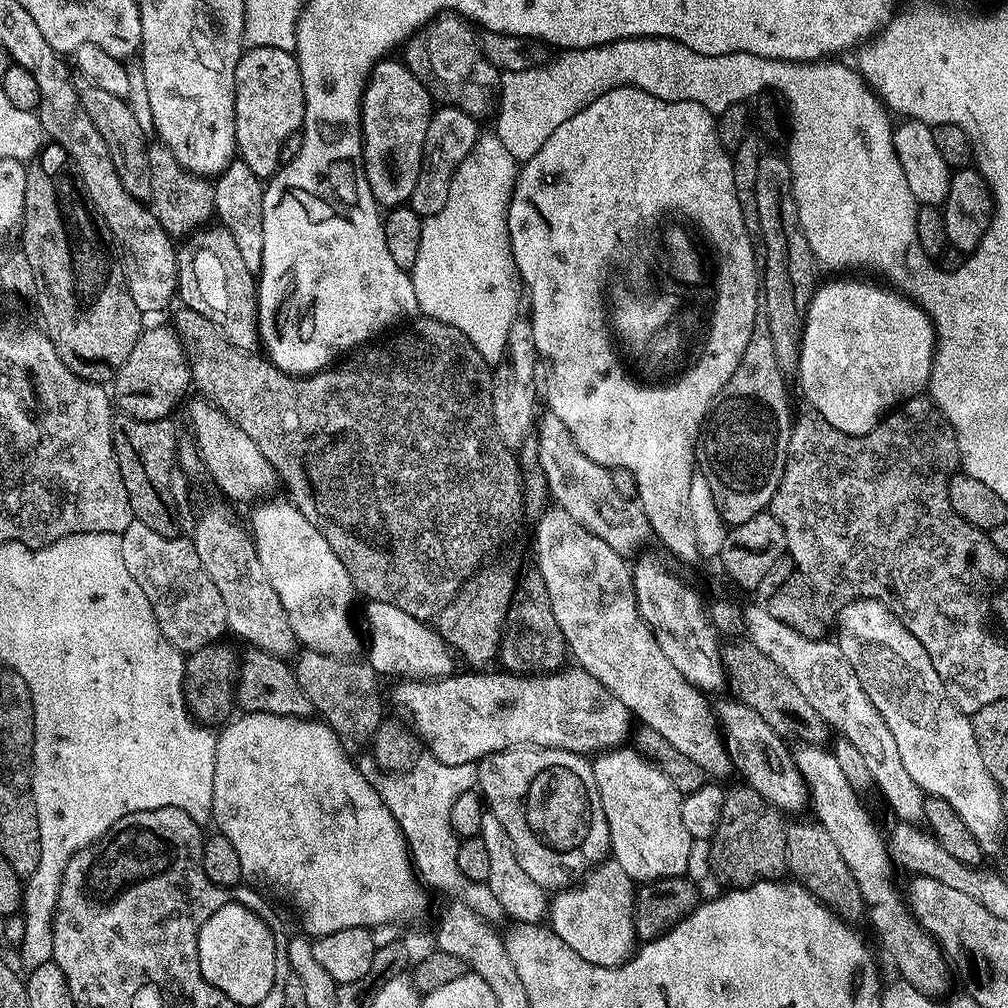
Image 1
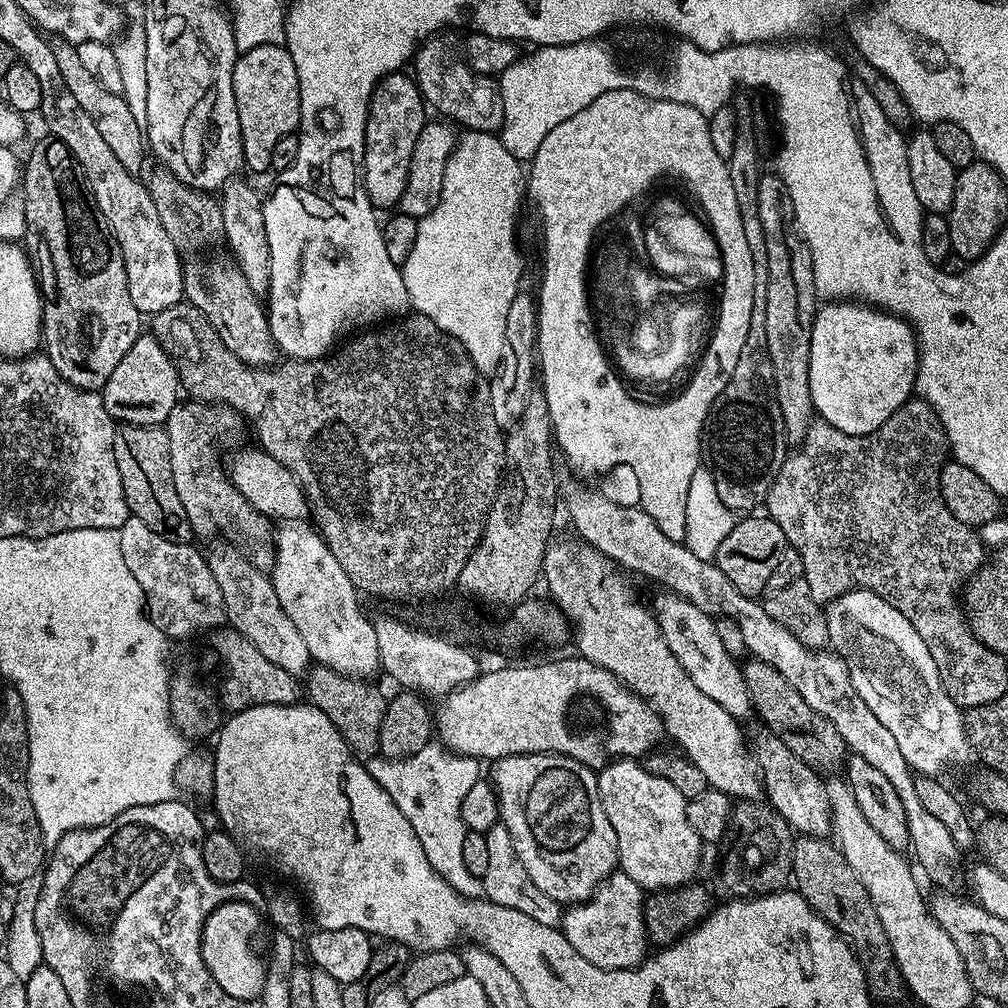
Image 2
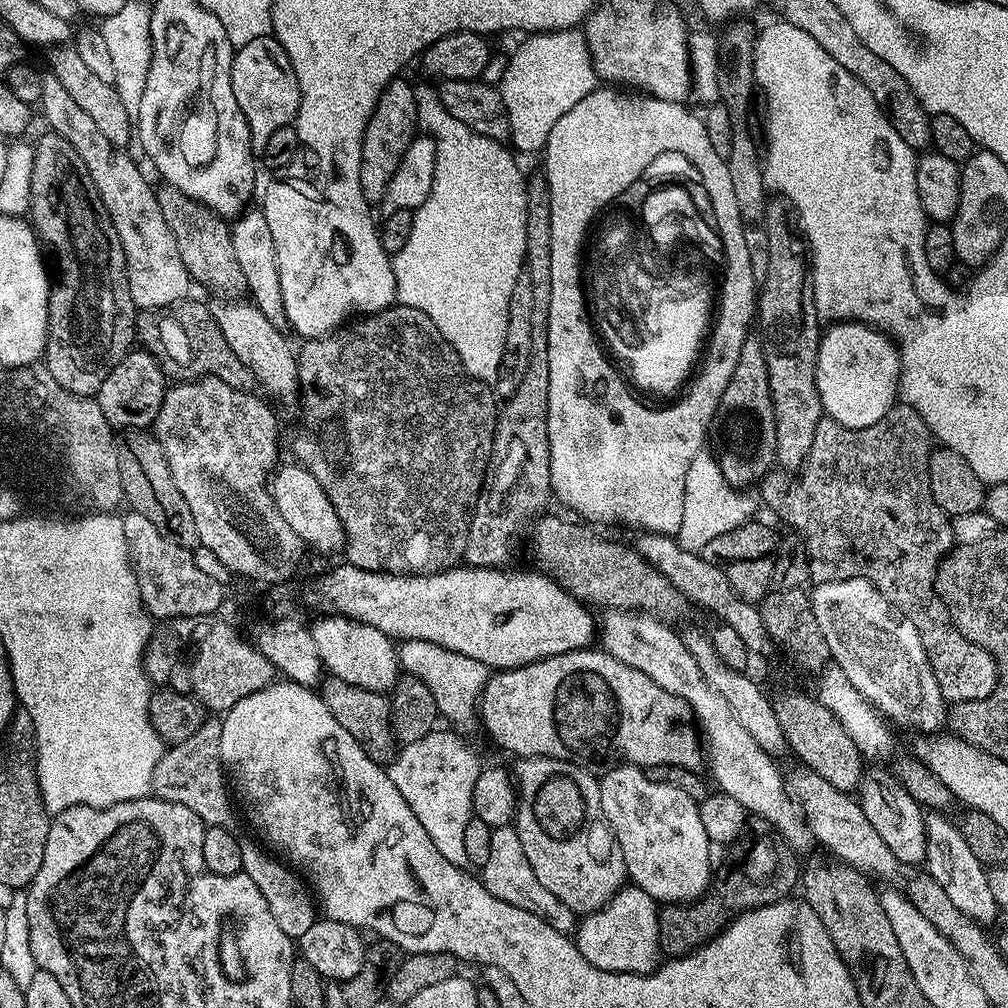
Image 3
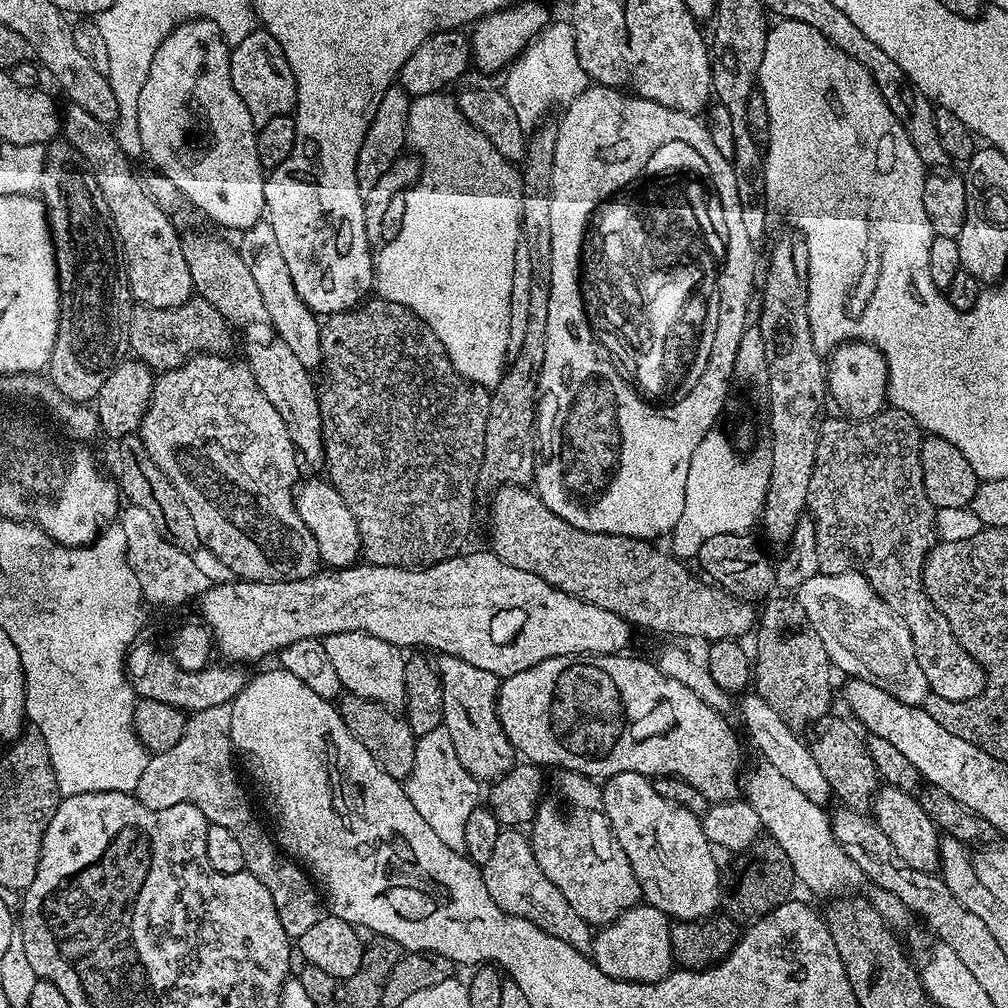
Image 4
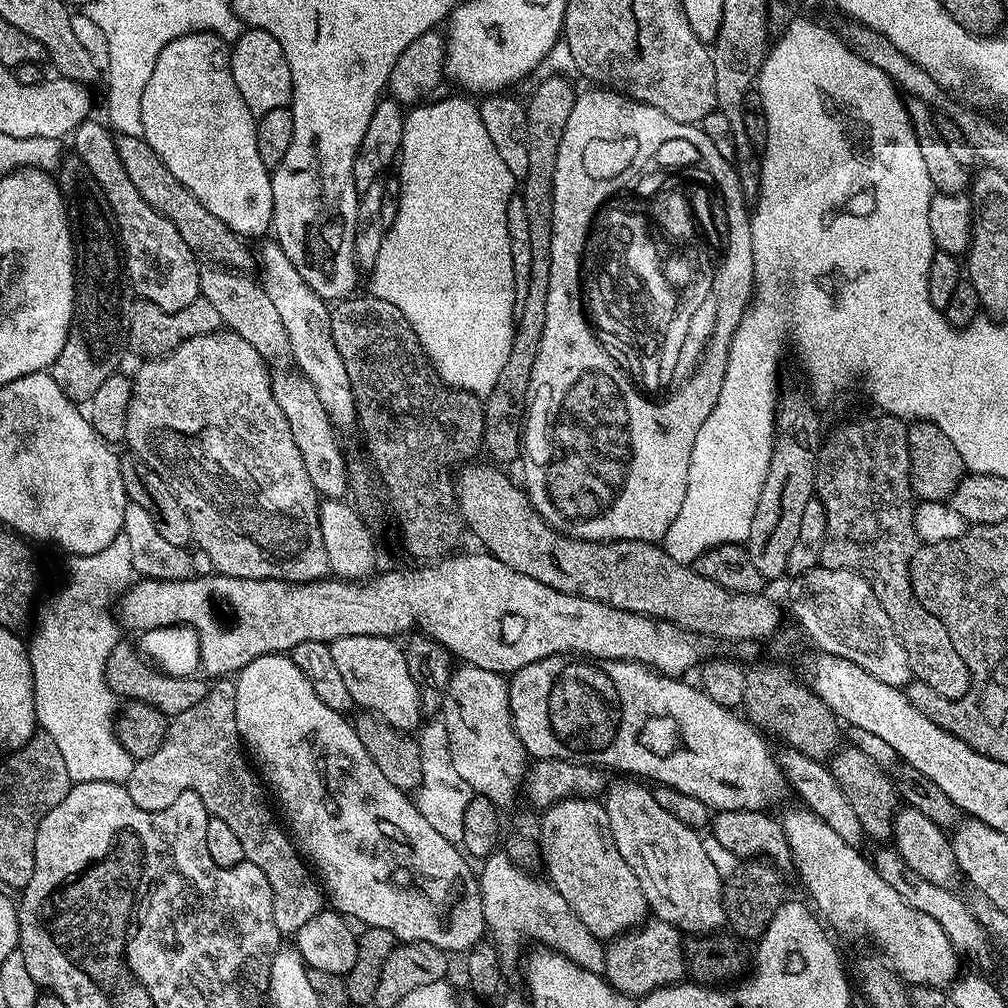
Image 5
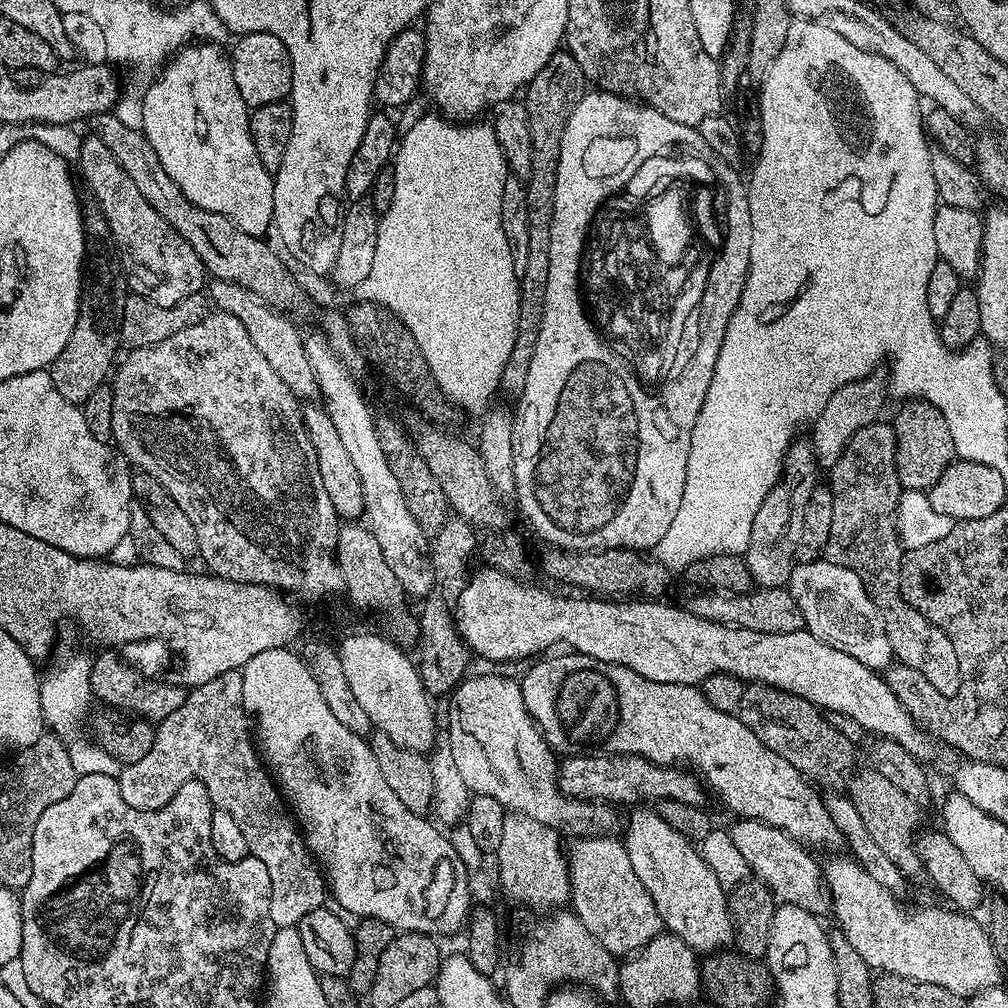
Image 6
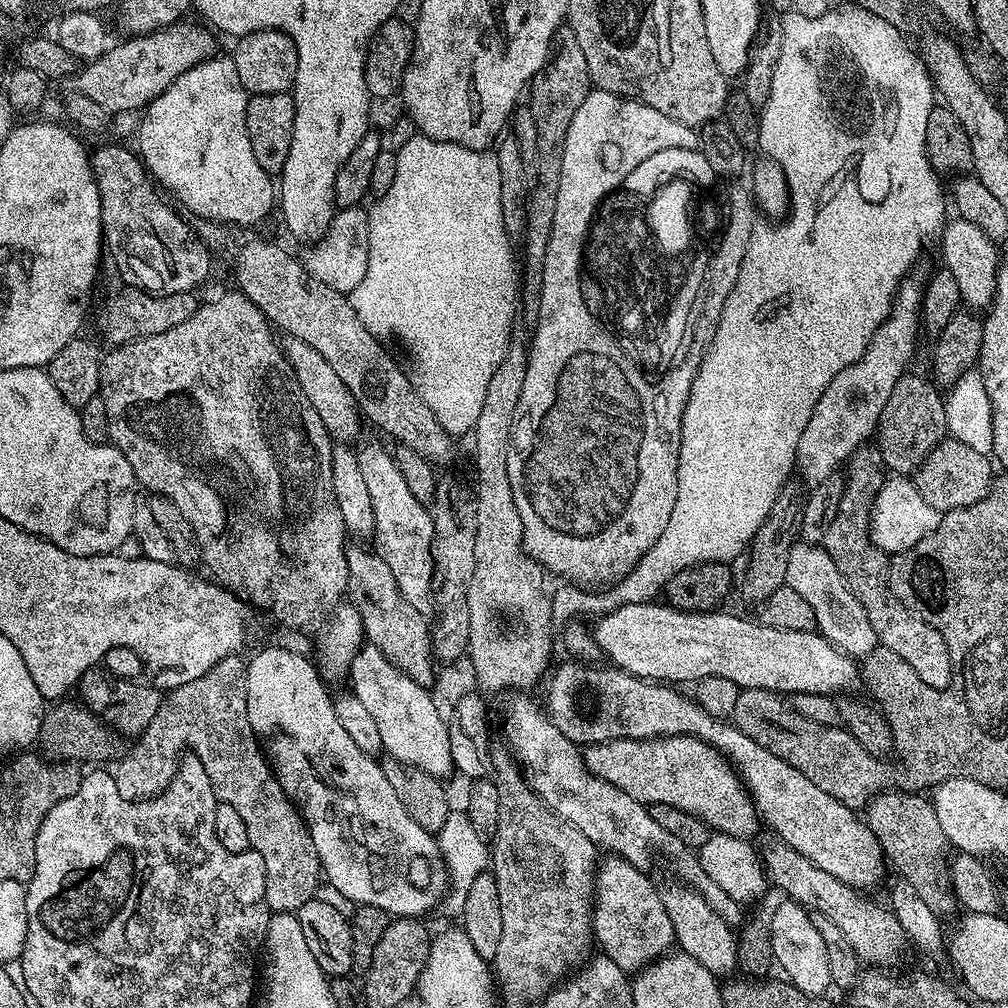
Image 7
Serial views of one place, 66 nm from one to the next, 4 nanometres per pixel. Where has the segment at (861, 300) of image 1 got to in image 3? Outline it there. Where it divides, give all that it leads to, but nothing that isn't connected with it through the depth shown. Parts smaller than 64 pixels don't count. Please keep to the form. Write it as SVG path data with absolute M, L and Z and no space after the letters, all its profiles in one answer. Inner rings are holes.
M836 322L825 327L818 346L816 385L827 419L847 428L865 428L874 426L874 422L882 422L882 418L896 407L900 395L900 350L896 341L869 324Z

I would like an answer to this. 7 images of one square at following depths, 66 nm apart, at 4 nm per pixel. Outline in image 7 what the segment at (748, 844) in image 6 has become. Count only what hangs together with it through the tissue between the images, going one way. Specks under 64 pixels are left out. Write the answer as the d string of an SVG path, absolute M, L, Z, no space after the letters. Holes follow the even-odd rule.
M775 843L763 850L762 863L769 881L773 885L777 884L787 899L830 918L846 934L850 946L865 965L884 966L880 964L892 964L899 958L900 947L906 944L906 935L891 910L884 906L879 908L878 905L863 900L860 897L863 895L857 889L838 882L838 878L834 878L834 874L826 874L826 870L818 870L818 866L810 862L810 858L798 854L798 850L790 845Z

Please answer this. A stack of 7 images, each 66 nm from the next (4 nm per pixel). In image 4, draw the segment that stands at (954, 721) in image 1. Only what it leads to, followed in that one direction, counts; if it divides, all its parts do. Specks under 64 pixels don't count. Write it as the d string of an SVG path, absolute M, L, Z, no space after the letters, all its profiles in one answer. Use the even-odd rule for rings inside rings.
M829 572L809 578L807 582L802 582L800 588L795 589L794 598L800 603L802 610L806 610L806 618L810 618L810 626L818 630L818 638L822 638L822 646L826 646L829 660L839 671L841 668L845 672L845 677L870 682L886 690L903 704L923 705L926 697L930 695L930 689L912 629L893 612L887 599L874 591L872 583L863 572L842 574Z

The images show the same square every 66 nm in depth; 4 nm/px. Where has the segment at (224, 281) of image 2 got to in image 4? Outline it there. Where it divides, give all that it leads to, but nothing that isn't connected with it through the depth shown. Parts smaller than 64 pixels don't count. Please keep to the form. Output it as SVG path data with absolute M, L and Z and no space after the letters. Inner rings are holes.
M252 330L248 341L244 344L243 359L254 374L254 382L258 382L258 390L266 394L270 406L278 410L282 422L286 422L286 434L290 434L290 442L295 446L303 463L324 463L324 435L322 434L322 414L318 384L312 381L313 373L294 355L294 350L282 342L282 338L268 330Z

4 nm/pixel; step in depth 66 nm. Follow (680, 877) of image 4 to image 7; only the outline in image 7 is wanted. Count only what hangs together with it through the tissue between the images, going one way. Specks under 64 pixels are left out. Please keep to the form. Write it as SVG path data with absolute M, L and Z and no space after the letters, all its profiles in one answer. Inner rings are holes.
M683 882L675 883L668 889L665 887L660 897L666 906L666 914L670 914L670 922L674 926L679 951L690 954L690 958L698 958L698 962L702 962L702 966L706 966L706 970L710 970L718 978L735 973L738 968L736 963L738 936L733 925L723 920L695 888L690 888Z

